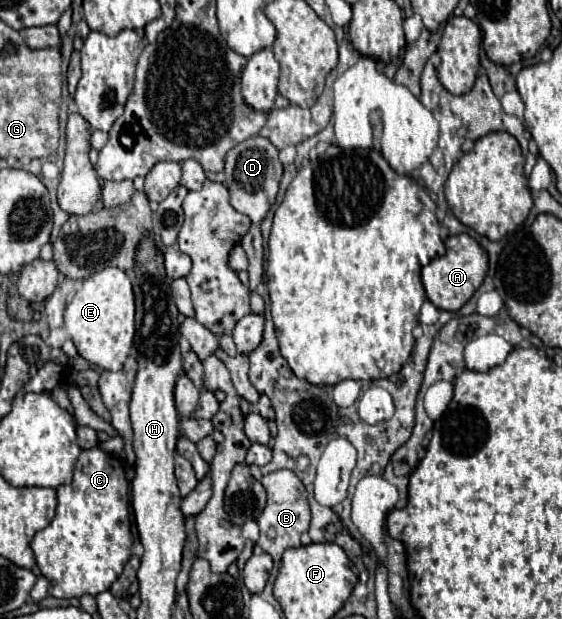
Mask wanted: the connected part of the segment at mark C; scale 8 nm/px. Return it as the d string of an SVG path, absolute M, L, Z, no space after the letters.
M100 447L84 449L76 461L72 483L56 491L56 515L30 543L40 573L50 581L48 593L58 599L70 599L84 593L98 595L108 591L132 555L128 479L124 477L124 465Z

